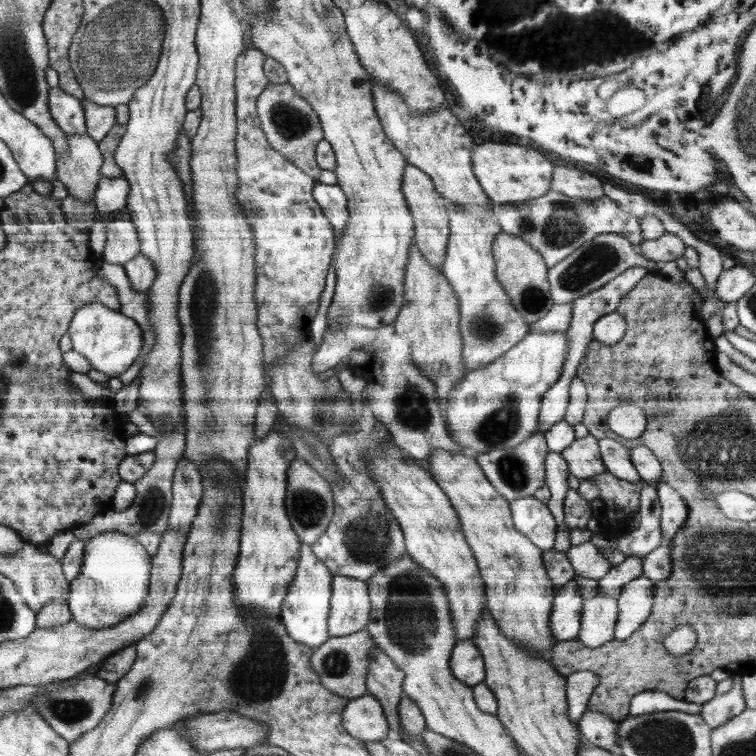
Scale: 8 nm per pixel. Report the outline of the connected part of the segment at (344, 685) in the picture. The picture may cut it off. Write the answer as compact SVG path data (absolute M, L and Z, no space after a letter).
M360 630L349 636L330 637L322 646L314 650L310 667L320 678L320 684L331 692L336 692L347 699L354 699L367 694L366 673L376 642L370 637L365 630Z

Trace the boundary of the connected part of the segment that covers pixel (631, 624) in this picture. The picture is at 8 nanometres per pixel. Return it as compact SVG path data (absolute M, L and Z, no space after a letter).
M641 575L625 584L617 599L617 622L614 639L623 641L632 636L649 618L653 606L654 582Z

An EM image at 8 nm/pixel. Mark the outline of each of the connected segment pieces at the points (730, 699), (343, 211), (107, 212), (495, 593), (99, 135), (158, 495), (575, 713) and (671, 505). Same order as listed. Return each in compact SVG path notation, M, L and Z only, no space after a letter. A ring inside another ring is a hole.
M742 673L734 675L734 683L730 691L720 696L716 694L714 698L702 705L699 715L711 730L728 723L728 720L738 716L745 709L741 677Z
M316 183L312 190L314 200L328 217L328 222L334 229L335 241L338 241L346 229L348 223L347 198L338 184Z
M124 177L101 178L95 191L95 202L98 214L102 216L102 222L110 222L112 213L127 206L126 199L129 192L129 183Z
M438 449L430 453L426 460L427 464L430 464L433 479L448 496L454 510L456 510L466 542L468 542L468 546L470 546L474 558L477 560L480 576L482 576L485 584L485 598L490 615L496 620L500 631L512 643L516 643L523 650L531 650L533 654L539 654L543 660L550 663L551 649L556 644L556 640L551 636L549 630L554 588L544 568L543 550L538 548L525 534L514 528L509 500L498 493L496 487L486 478L484 471L475 459L475 455Z
M90 99L82 101L82 104L85 111L87 136L91 137L98 144L117 124L115 108L110 105L98 105L94 101L90 101Z
M182 400L182 422L180 426L172 432L166 434L160 442L152 449L155 454L155 460L148 472L133 482L135 486L134 502L126 508L116 512L112 507L104 513L96 515L86 526L76 528L74 536L80 539L91 539L92 537L110 531L118 531L131 537L139 532L152 532L152 534L162 535L168 528L168 517L173 501L173 476L176 468L178 468L178 460L183 458L184 449L186 448L186 414L184 409L184 400Z
M580 671L566 677L568 718L578 726L582 714L588 710L588 700L598 685L598 676L592 671Z
M659 483L656 487L661 504L661 544L668 545L671 544L674 535L676 535L686 518L687 506L681 494L677 490L674 490L672 486Z

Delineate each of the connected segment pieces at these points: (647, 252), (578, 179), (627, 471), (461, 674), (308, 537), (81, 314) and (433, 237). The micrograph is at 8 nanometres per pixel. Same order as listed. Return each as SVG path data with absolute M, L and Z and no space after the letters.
M665 232L660 238L644 240L635 248L636 252L655 262L675 262L684 255L686 244L675 234Z
M568 166L554 168L550 190L569 196L570 199L597 199L603 194L600 180L592 174Z
M608 437L599 439L598 444L606 471L628 482L643 483L632 463L632 447Z
M461 640L457 641L454 647L449 659L452 675L469 687L482 682L485 677L485 669L477 646L472 640Z
M298 458L292 460L287 470L287 491L284 508L290 524L303 544L315 543L330 524L334 516L334 497L329 482L322 478L308 462Z
M100 302L86 304L78 308L71 320L68 334L72 341L72 349L79 352L90 362L91 368L110 376L120 377L134 363L143 346L144 338L136 320L120 312L106 308Z
M406 163L406 167L404 167L401 190L406 204L408 204L408 210L412 214L415 232L413 238L414 245L419 248L419 252L428 262L441 269L449 239L449 224L445 198L440 196L435 190L435 185L431 177L410 163Z

